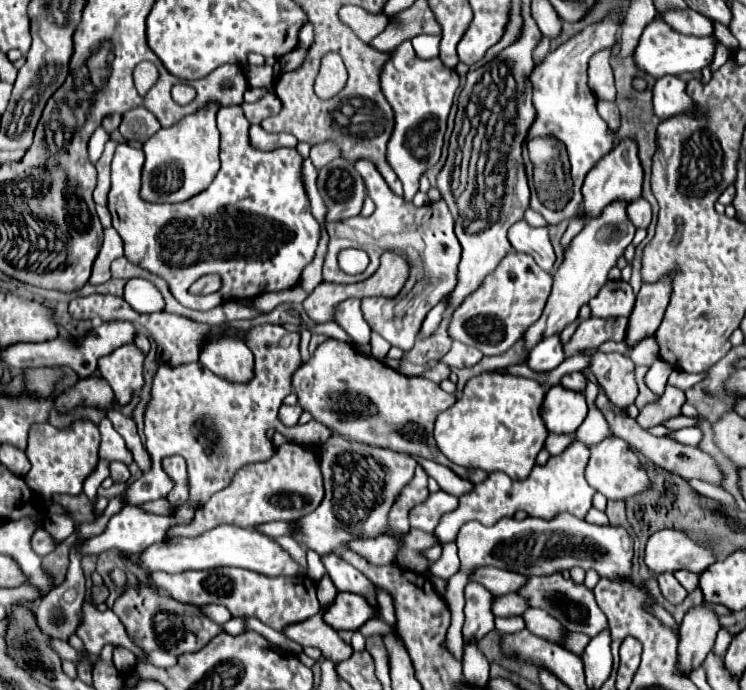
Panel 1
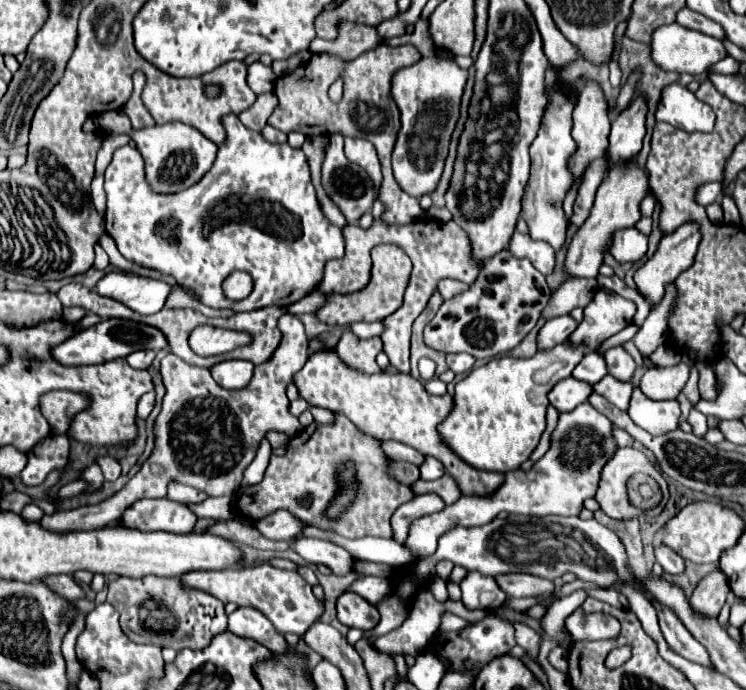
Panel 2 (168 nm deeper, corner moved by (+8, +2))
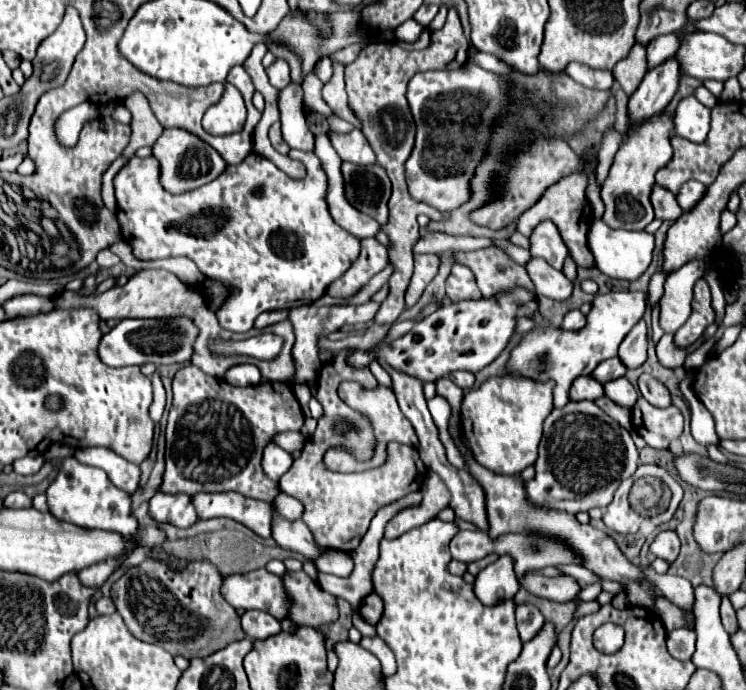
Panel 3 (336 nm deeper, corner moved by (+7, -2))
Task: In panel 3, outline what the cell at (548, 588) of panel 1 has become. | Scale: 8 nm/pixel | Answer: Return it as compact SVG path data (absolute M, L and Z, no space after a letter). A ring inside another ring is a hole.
M602 624L594 632L594 646L602 654L614 654L622 648L622 644L624 644L624 630L616 624Z

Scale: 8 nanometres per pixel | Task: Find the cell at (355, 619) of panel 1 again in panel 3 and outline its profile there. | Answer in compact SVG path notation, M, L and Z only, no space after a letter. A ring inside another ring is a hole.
M376 592L368 594L368 596L362 600L360 612L362 612L362 616L366 618L366 622L378 624L380 616L382 616L382 600L380 600L380 596L376 596Z

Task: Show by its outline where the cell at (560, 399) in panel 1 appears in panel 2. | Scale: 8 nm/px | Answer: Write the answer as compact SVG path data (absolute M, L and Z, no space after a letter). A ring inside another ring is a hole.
M565 378L565 380L559 380L551 388L551 392L547 394L547 400L559 414L563 414L563 412L571 412L571 410L575 410L575 406L583 404L591 392L593 392L593 388L589 384L583 384L575 378Z

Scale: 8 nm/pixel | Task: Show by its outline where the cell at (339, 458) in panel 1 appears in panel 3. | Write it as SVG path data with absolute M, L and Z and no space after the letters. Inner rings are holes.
M220 492L220 494L196 494L196 512L200 518L232 518L262 538L270 536L272 524L272 504L248 498L240 492Z

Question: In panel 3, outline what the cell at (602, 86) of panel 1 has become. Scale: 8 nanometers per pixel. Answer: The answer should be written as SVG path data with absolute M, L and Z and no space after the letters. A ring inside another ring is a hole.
M578 172L576 176L568 176L568 178L564 178L564 180L558 180L556 184L552 184L550 188L544 190L542 198L540 198L534 206L530 206L530 208L524 212L524 216L520 216L520 218L516 220L516 230L522 232L524 236L530 236L532 230L534 230L540 222L550 220L550 222L556 224L556 228L558 228L558 232L560 232L560 238L564 240L564 244L566 244L566 248L568 248L572 260L574 260L580 268L594 268L594 266L596 266L596 264L594 264L594 256L592 256L592 252L590 252L590 248L588 248L588 240L586 240L588 230L590 230L590 224L592 224L592 210L590 210L590 204L588 204L588 200L586 200L584 190L586 190L586 184L584 184L584 176L580 176L580 172Z

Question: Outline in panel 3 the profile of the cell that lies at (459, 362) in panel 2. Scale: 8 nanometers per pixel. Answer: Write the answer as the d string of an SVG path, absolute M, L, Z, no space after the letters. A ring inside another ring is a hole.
M460 370L460 372L452 372L450 378L452 378L452 382L458 384L460 388L472 388L474 382L476 382L474 374L472 374L472 372L464 372L464 370Z

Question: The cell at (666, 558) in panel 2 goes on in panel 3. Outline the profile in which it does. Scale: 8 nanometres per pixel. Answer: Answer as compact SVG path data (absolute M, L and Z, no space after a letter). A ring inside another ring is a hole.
M674 530L660 532L654 538L654 542L650 544L650 554L652 556L658 556L658 558L664 558L670 564L676 560L678 552L680 552L680 540L678 540L678 534Z

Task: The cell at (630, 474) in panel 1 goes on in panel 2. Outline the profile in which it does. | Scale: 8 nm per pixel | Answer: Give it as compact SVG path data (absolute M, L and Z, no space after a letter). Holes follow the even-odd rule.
M625 446L625 448L617 448L617 450L613 452L613 456L607 460L607 464L603 466L601 476L599 476L599 486L597 486L595 498L597 498L601 510L603 510L607 516L611 516L611 518L615 518L615 520L627 520L627 518L639 516L639 514L643 512L643 510L637 510L637 508L629 502L627 488L625 488L625 484L629 482L629 478L631 478L633 474L637 474L637 472L655 478L655 482L659 484L661 494L663 494L661 506L665 504L665 498L667 498L667 484L665 484L665 478L663 478L663 474L661 474L661 470L659 470L655 464L651 464L651 462L647 460L647 456L645 456L641 450L637 450L637 448L633 448L633 446Z

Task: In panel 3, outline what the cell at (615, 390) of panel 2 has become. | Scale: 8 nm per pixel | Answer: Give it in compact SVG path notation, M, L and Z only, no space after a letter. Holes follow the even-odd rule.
M618 378L612 382L604 384L604 392L610 396L610 400L614 400L620 406L632 408L636 404L636 390L634 386L628 382L628 378Z

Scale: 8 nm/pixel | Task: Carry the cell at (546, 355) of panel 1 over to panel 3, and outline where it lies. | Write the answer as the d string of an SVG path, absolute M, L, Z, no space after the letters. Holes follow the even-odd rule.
M570 310L564 316L564 322L562 322L564 330L580 330L584 326L586 326L586 316L580 310Z

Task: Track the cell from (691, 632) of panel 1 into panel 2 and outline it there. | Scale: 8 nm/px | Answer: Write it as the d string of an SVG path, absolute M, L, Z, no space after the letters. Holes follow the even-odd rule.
M713 570L709 576L705 576L697 588L693 590L691 598L689 598L689 604L693 608L693 612L697 612L699 616L707 616L707 618L713 618L713 616L719 616L725 600L727 600L727 578L719 572L719 570Z

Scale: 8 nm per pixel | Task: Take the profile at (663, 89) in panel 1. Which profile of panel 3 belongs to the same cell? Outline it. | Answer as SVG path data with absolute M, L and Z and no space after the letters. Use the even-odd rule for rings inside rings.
M694 96L684 98L676 108L674 132L690 142L702 144L710 130L710 108L700 104Z

